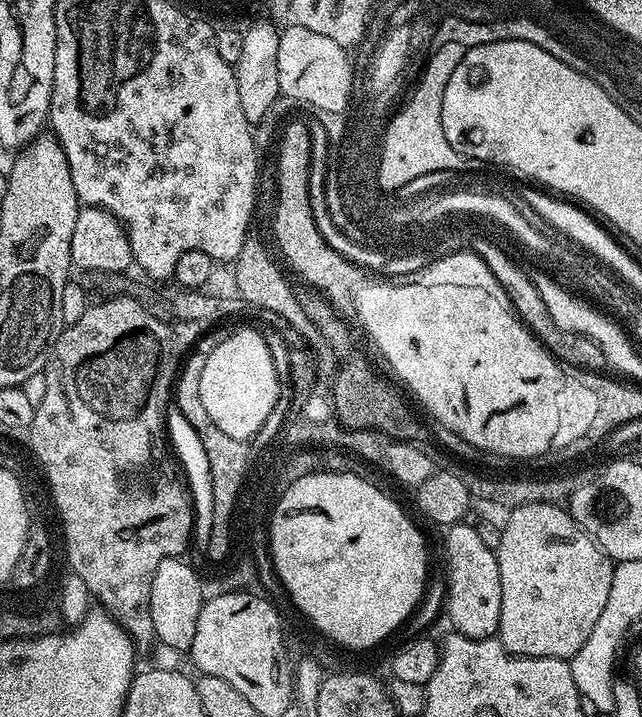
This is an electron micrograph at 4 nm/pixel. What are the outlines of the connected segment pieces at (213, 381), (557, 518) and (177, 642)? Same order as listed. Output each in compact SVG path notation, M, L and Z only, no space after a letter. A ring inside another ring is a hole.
M240 328L237 332L230 333L228 337L225 335L206 362L200 387L202 406L206 406L206 414L210 414L214 426L218 426L222 434L230 434L230 438L235 440L251 441L280 400L280 384L276 381L276 377L278 371L264 341L263 331L255 332L252 328Z
M559 503L520 505L507 515L508 521L503 521L500 530L500 544L494 549L502 574L502 618L498 639L514 656L545 656L571 661L578 650L582 650L582 642L590 638L590 630L594 630L606 607L606 598L610 598L614 561Z
M171 556L158 562L158 570L154 570L154 582L150 586L150 618L154 618L156 640L164 643L166 647L173 648L176 652L187 653L194 642L194 634L198 630L198 614L202 610L206 599L204 584L200 576L188 565L187 559Z

